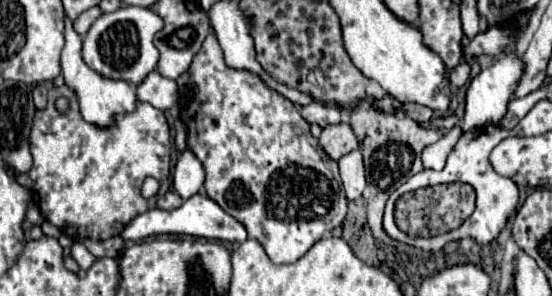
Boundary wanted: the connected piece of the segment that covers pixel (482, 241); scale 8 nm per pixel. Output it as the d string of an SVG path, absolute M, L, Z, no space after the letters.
M485 125L485 127L479 127L475 131L469 131L469 133L463 133L461 139L457 141L457 145L453 147L453 151L449 153L447 157L447 165L443 171L431 171L431 169L425 169L417 175L410 177L403 185L392 191L389 199L387 200L384 215L383 215L383 227L387 231L389 237L397 239L397 241L403 241L407 245L415 245L419 247L423 243L421 237L409 237L405 235L397 225L395 225L394 208L395 203L401 195L415 191L419 187L427 187L427 185L439 185L453 183L453 181L465 181L469 185L473 185L475 193L477 193L477 209L473 211L473 217L469 217L465 221L465 227L467 227L467 235L473 237L479 245L487 245L491 243L499 233L501 229L507 225L507 219L509 215L515 211L517 207L517 201L519 201L519 189L515 185L513 179L509 177L503 177L499 173L495 173L495 169L491 167L491 161L489 161L489 153L493 151L493 147L497 147L503 139L507 139L511 135L511 131L499 127L499 125Z

